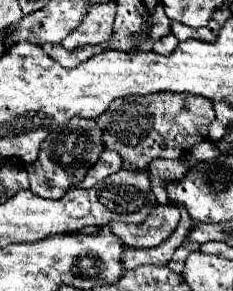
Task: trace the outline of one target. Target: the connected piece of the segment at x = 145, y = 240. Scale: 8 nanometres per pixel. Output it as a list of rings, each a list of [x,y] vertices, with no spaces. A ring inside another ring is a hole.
[[[156,205],[152,217],[144,221],[144,225],[116,225],[112,223],[110,229],[114,235],[122,239],[128,249],[150,249],[166,241],[174,229],[178,227],[180,211],[172,205]]]

